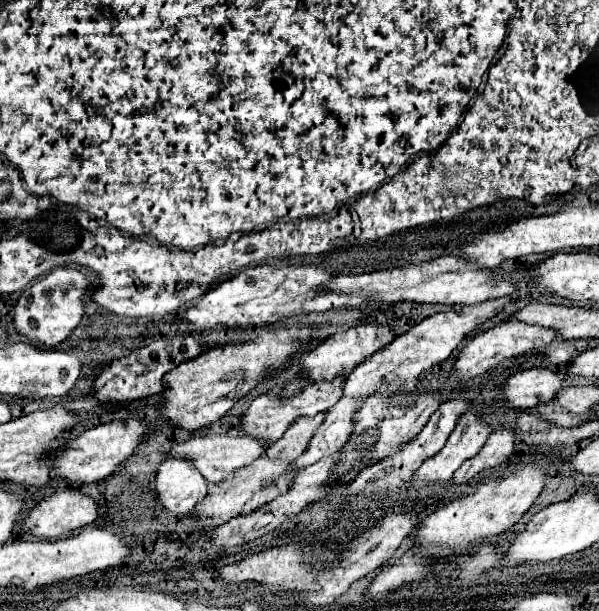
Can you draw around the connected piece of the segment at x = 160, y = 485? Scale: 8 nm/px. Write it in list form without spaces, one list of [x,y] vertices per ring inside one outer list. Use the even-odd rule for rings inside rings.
[[[166,459],[158,467],[154,491],[162,505],[180,517],[208,495],[208,481],[194,467],[192,459]]]

